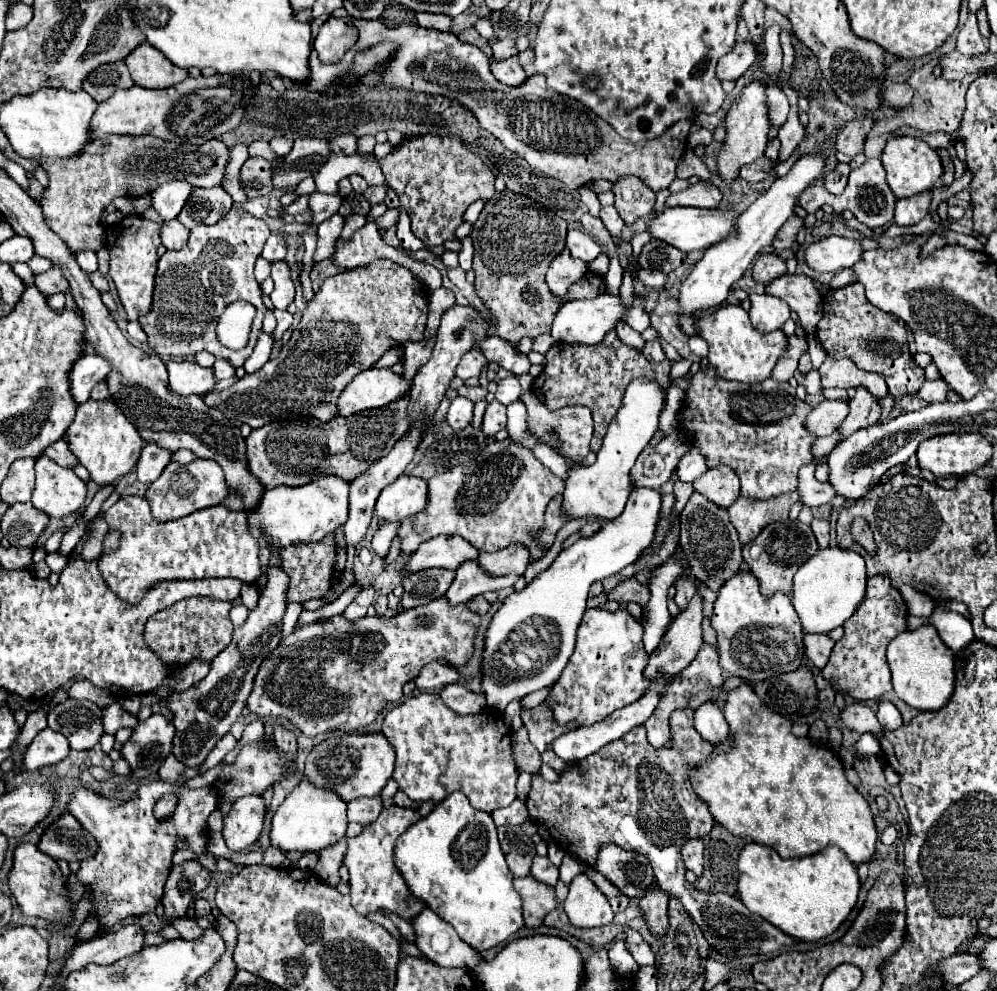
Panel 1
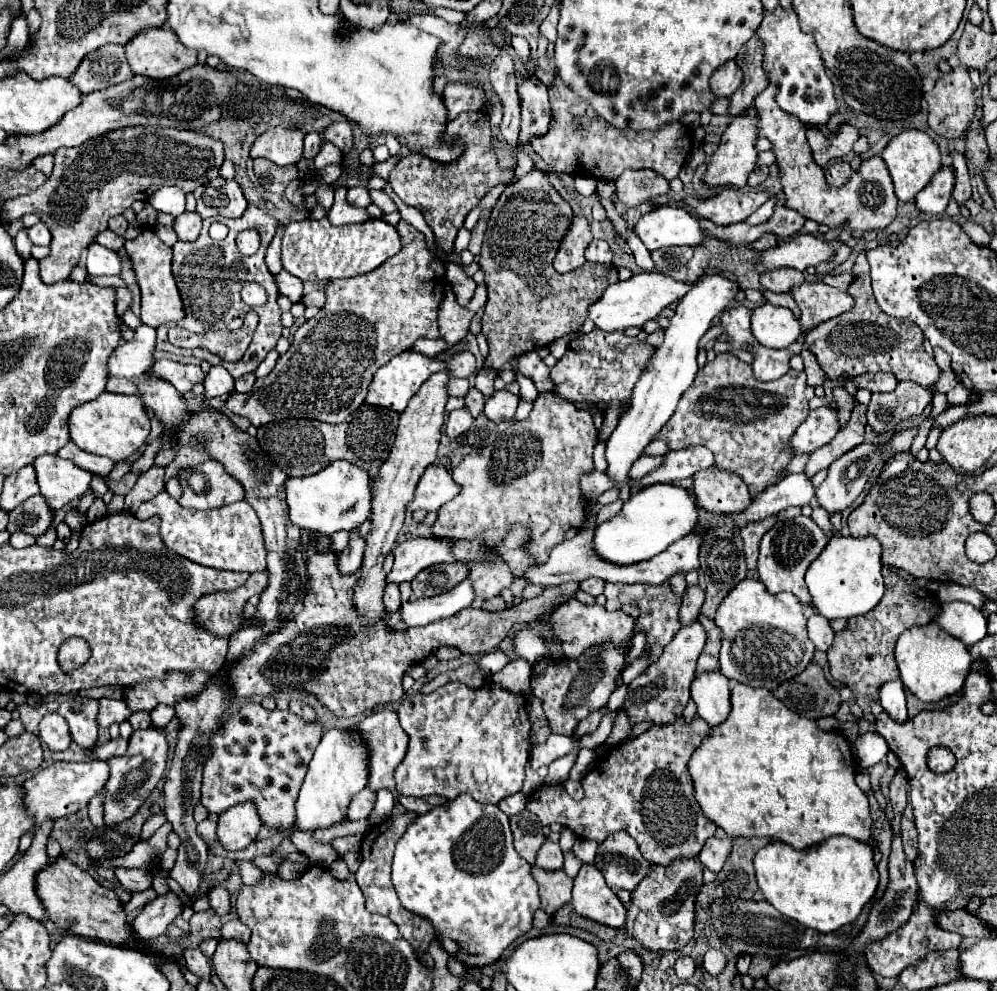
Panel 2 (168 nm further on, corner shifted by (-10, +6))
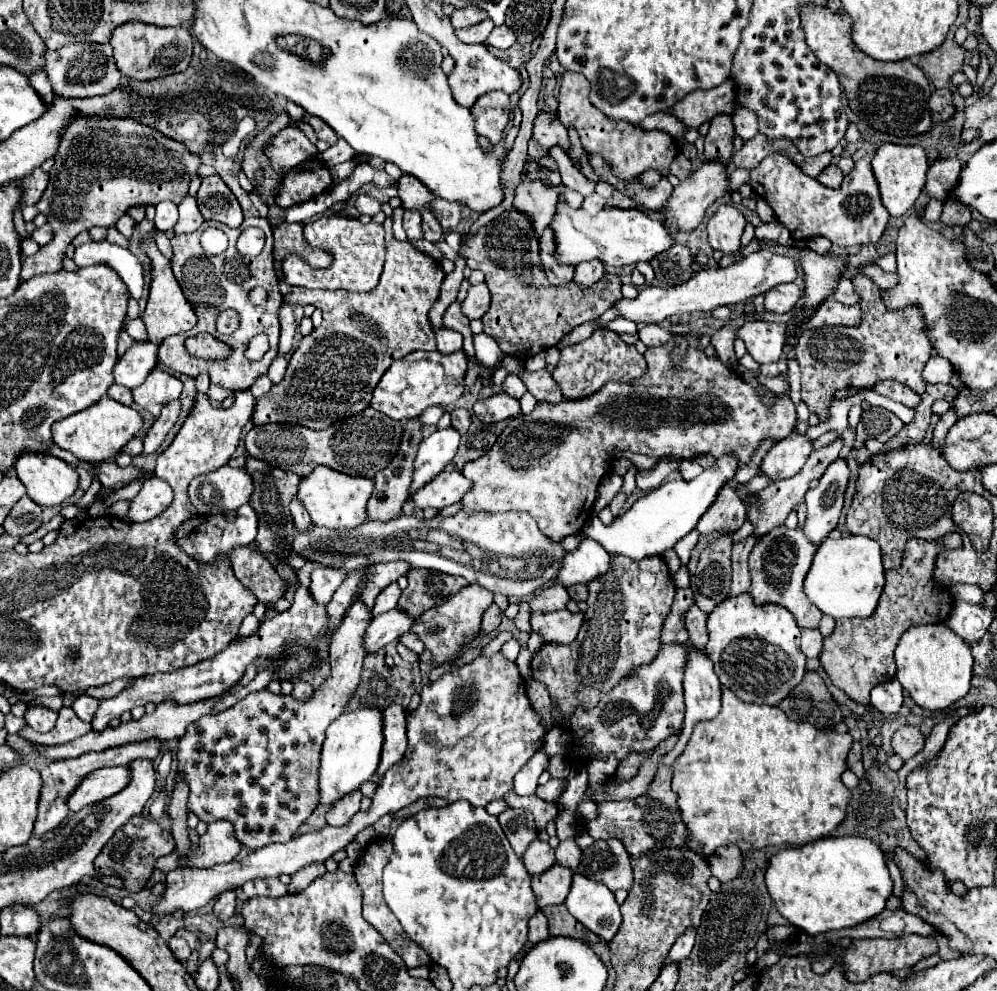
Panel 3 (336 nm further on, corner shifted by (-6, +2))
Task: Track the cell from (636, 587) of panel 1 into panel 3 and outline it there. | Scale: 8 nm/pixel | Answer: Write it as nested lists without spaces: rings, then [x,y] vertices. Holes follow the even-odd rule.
[[[612,556],[610,570],[588,582],[588,608],[574,642],[546,642],[532,658],[532,676],[544,682],[564,716],[576,706],[592,708],[608,690],[628,676],[632,666],[648,664],[660,650],[662,622],[674,600],[674,582],[664,558],[634,562]]]

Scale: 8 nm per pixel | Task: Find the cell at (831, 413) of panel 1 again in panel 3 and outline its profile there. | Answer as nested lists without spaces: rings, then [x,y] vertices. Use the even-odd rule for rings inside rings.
[[[792,432],[770,448],[760,464],[760,474],[768,476],[772,482],[790,478],[802,470],[810,452],[812,440],[808,440],[804,434]]]

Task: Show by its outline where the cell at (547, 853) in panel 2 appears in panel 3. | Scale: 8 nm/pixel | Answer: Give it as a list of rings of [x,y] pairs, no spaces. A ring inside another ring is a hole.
[[[536,838],[532,842],[532,846],[528,846],[528,850],[524,852],[522,862],[524,862],[524,868],[528,870],[528,874],[540,874],[556,862],[554,848],[548,842],[542,842]]]

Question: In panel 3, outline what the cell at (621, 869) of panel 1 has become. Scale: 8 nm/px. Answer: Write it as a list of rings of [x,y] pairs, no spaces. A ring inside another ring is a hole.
[[[616,838],[598,840],[592,846],[584,848],[578,872],[582,876],[606,884],[612,892],[632,888],[630,854]]]

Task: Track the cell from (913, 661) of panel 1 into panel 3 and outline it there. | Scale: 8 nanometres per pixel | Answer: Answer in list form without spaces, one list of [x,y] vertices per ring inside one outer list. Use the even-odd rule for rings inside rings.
[[[928,624],[908,628],[896,646],[896,678],[910,698],[924,710],[946,710],[950,704],[964,698],[972,680],[970,646],[952,632],[946,624]]]

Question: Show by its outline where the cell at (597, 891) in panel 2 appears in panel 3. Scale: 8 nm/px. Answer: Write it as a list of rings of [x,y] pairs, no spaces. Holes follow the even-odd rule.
[[[574,874],[566,906],[580,924],[606,942],[616,936],[622,924],[614,894],[604,884],[594,882],[582,874]]]

